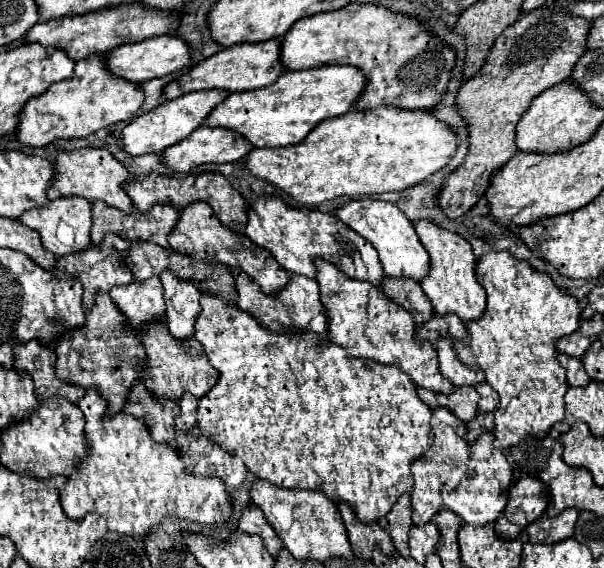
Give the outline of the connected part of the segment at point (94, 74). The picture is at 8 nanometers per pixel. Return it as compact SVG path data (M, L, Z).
M91 55L75 65L75 77L51 85L43 95L27 101L19 117L17 137L23 145L45 147L55 139L87 137L111 123L133 119L143 105L143 89L127 79L113 77L105 71L103 55Z

